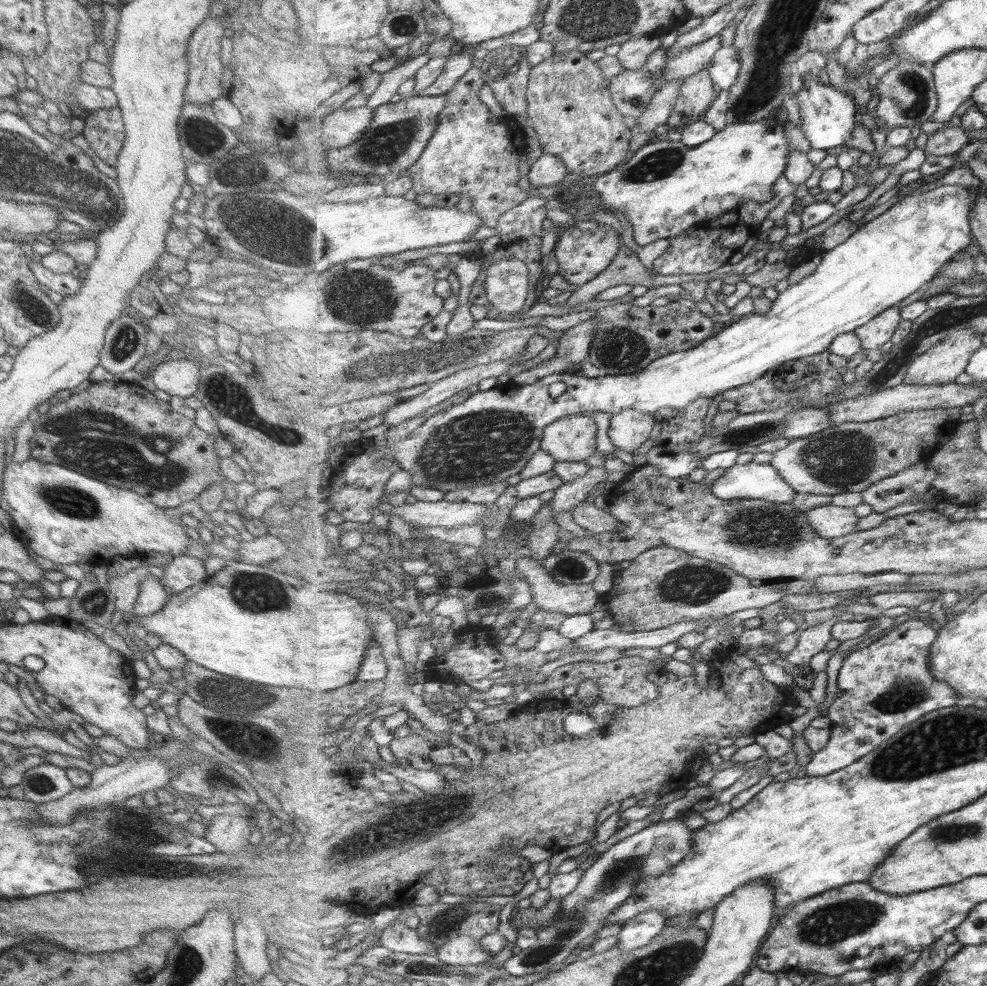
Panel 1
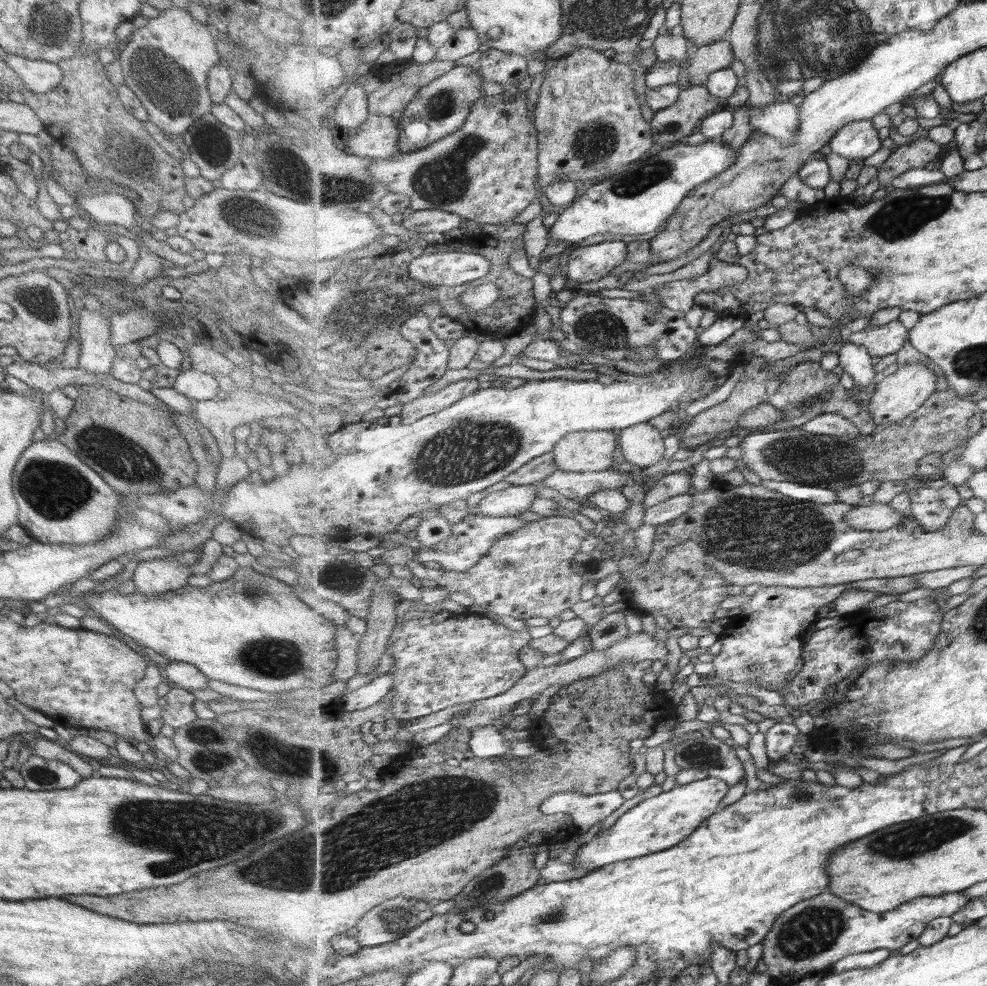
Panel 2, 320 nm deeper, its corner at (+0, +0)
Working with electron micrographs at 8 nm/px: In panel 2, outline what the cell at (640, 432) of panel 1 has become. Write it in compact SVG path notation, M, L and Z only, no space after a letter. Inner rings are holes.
M651 422L625 428L617 435L624 458L635 467L655 466L665 456L665 438Z

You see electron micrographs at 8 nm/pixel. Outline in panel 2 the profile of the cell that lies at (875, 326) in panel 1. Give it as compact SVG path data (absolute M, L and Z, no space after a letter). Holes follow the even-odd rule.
M899 320L887 325L877 325L871 329L866 328L860 332L849 334L845 340L865 346L873 356L887 356L887 354L897 354L904 349L908 342L910 330L907 330Z

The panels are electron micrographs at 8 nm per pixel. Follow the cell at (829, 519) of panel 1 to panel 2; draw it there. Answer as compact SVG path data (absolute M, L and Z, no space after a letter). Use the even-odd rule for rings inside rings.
M875 503L852 507L845 520L853 527L861 530L881 531L893 528L906 517L896 511L890 503Z

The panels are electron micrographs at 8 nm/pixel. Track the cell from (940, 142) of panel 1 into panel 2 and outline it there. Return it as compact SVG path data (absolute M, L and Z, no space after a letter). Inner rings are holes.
M927 136L898 147L877 170L880 187L892 184L892 179L901 176L906 170L927 166L939 154L941 144Z

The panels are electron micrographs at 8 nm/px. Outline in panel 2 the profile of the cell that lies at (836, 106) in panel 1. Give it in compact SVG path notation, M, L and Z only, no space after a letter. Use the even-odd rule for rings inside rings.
M856 120L837 131L828 146L828 151L849 160L859 160L873 156L883 146L885 143L879 138L879 132L871 121Z

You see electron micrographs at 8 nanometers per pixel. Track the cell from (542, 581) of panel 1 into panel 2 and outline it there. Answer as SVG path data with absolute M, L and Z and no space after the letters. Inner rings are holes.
M542 516L538 521L501 536L489 554L467 572L431 569L429 578L448 592L466 592L483 612L491 611L523 621L555 618L581 601L581 588L586 580L574 569L572 562L590 534L575 518Z

